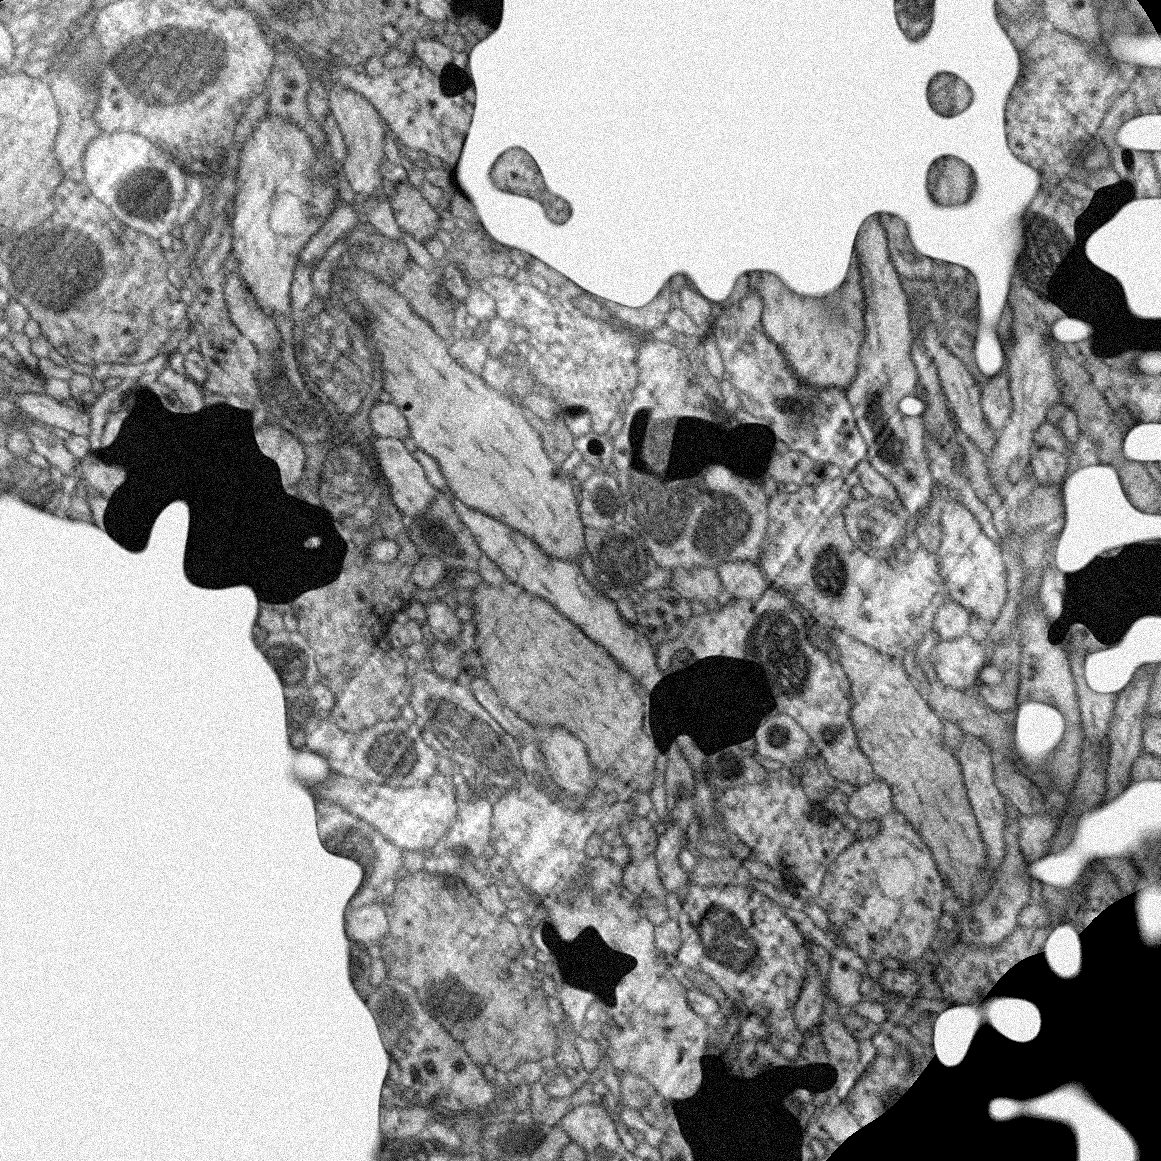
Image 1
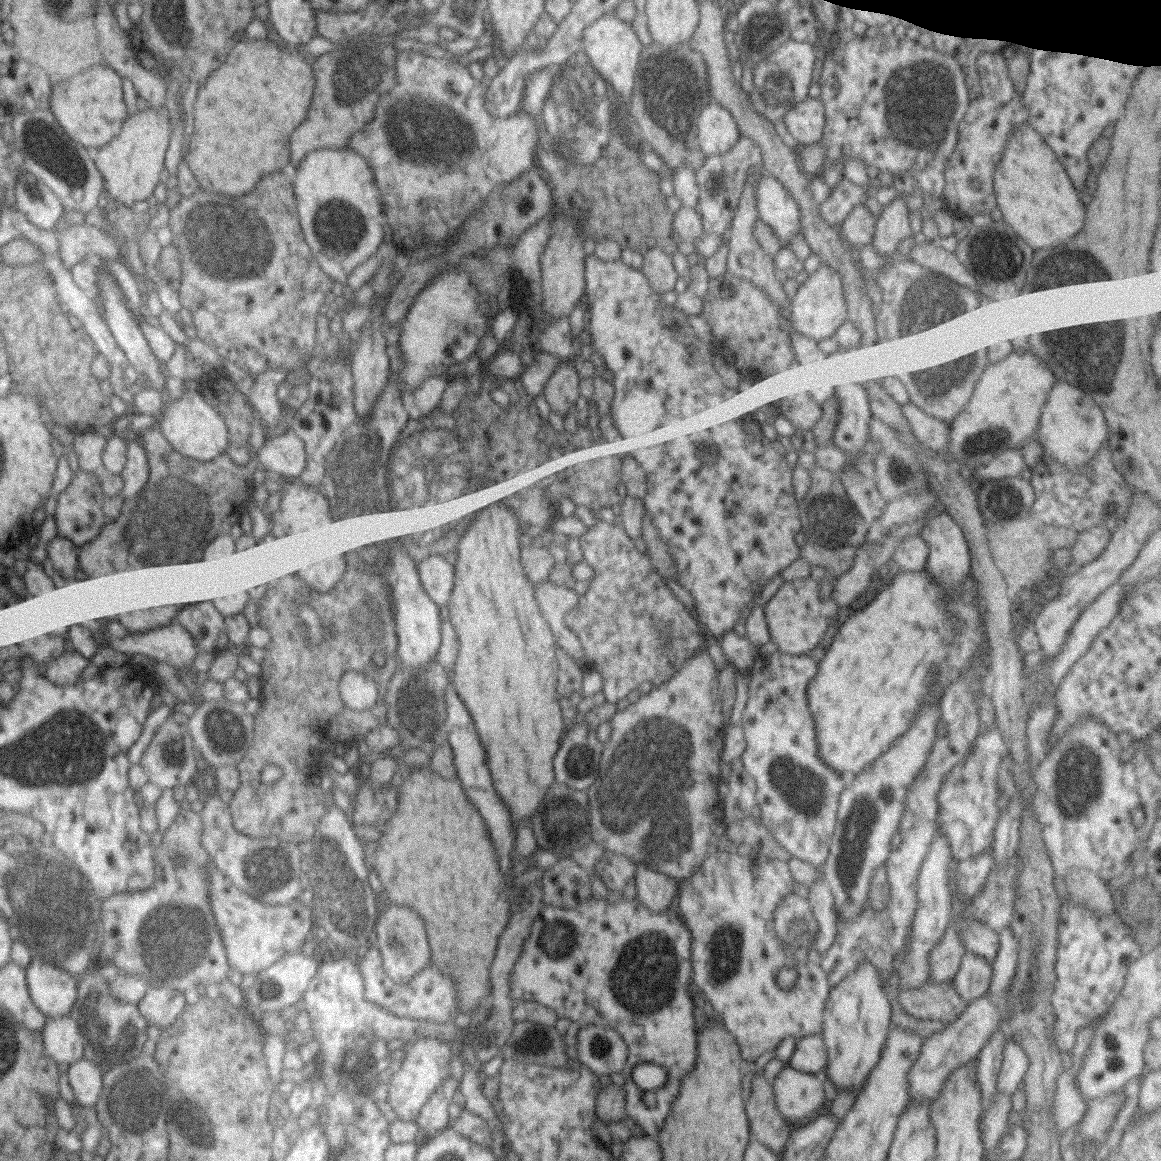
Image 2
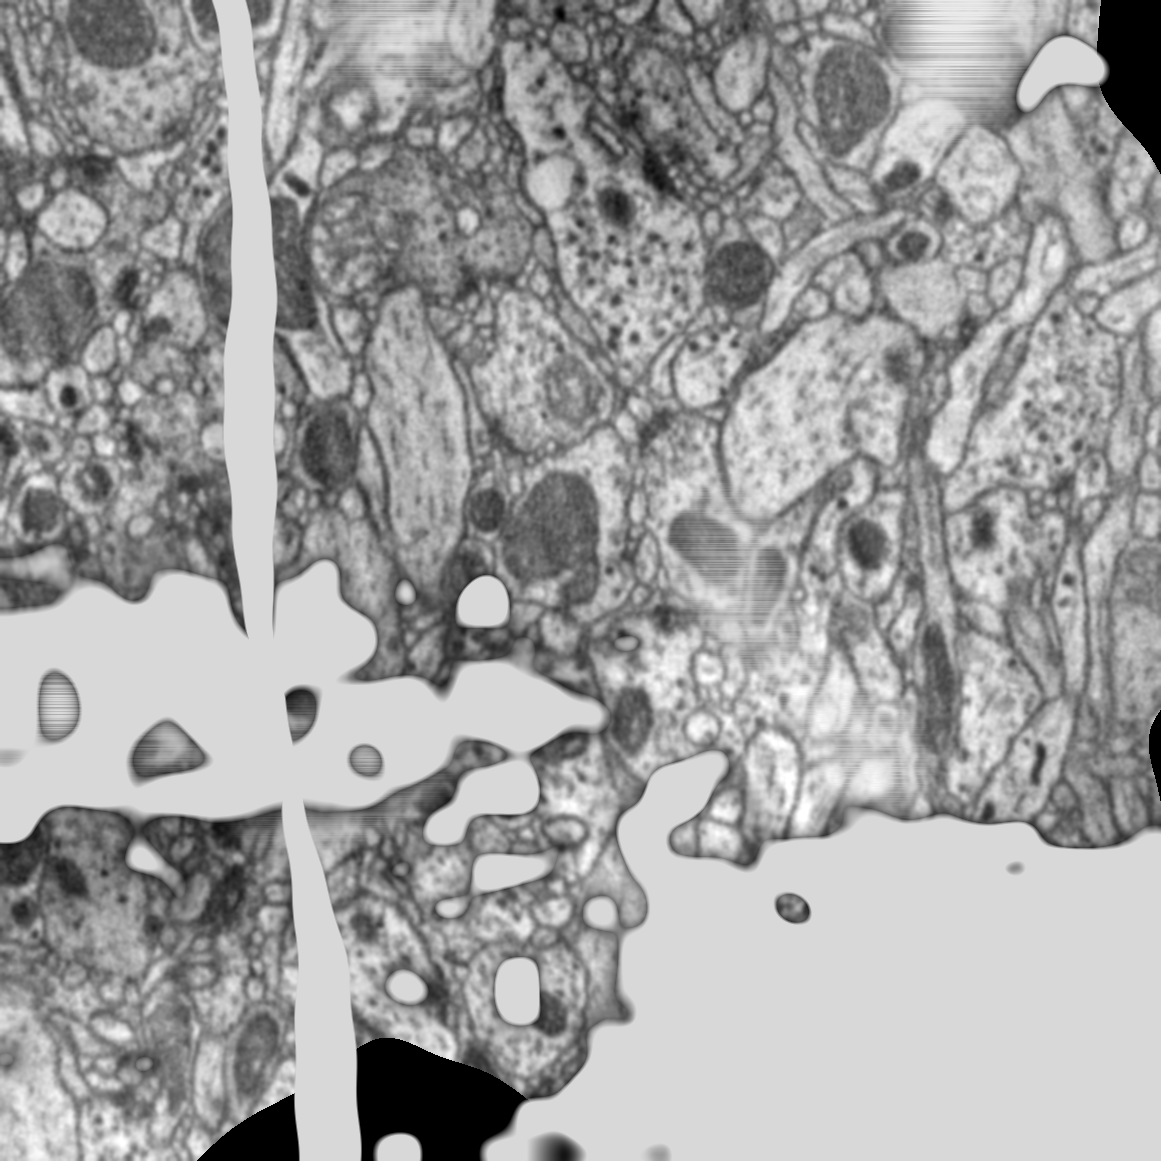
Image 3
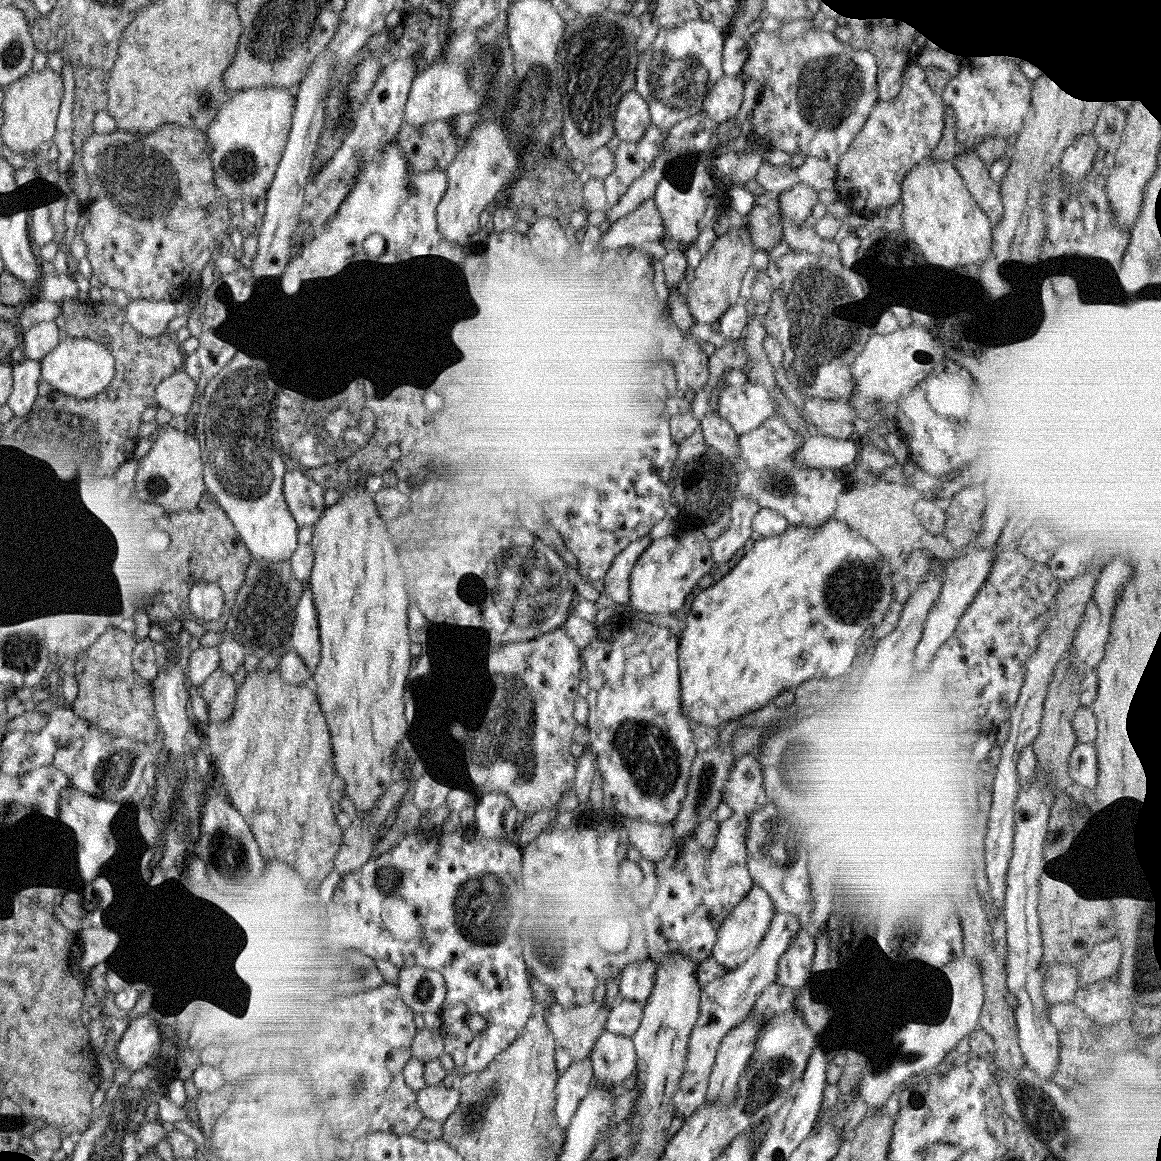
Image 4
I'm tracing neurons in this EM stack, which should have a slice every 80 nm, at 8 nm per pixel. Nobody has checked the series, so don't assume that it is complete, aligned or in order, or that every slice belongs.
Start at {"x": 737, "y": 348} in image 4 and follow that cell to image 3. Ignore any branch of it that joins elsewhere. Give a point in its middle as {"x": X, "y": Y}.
{"x": 753, "y": 153}

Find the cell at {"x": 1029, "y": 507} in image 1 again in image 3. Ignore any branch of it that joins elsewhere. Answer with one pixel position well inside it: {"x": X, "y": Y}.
{"x": 811, "y": 750}

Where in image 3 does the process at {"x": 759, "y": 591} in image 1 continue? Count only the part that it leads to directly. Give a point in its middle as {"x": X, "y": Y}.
{"x": 561, "y": 636}

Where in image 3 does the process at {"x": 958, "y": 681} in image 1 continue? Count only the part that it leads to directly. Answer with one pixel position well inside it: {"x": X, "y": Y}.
{"x": 720, "y": 845}

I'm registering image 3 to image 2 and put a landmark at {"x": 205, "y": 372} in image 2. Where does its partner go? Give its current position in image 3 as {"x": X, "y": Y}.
{"x": 85, "y": 163}

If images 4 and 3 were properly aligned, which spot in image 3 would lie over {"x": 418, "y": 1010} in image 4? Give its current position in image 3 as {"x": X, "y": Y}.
{"x": 506, "y": 824}

